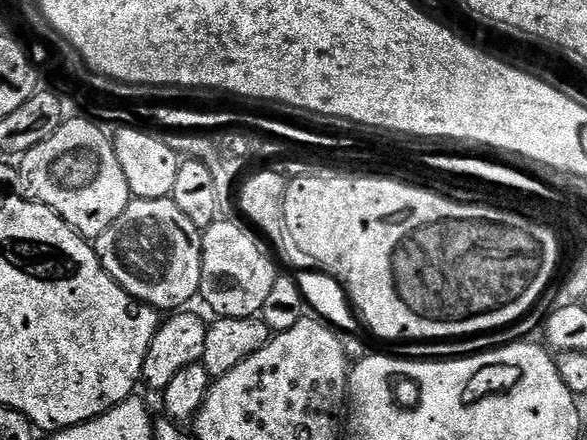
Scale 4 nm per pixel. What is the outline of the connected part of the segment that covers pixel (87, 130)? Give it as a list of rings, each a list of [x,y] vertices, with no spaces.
[[[80,117],[62,122],[55,136],[47,136],[43,144],[35,144],[35,148],[20,155],[19,190],[30,202],[42,202],[51,208],[82,238],[96,240],[123,216],[131,195],[112,137],[104,134],[96,121]]]

